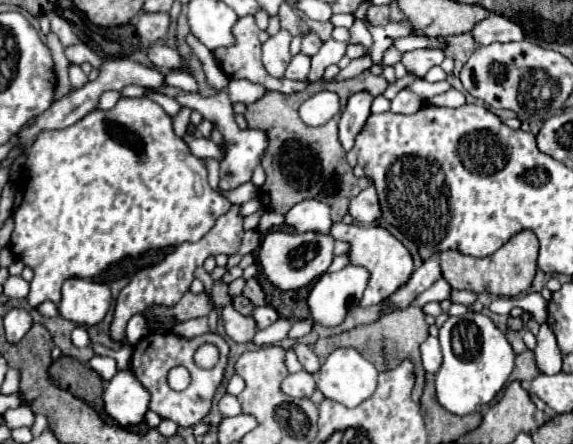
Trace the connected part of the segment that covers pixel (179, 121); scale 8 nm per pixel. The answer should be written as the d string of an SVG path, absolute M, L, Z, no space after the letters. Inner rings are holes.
M182 107L182 109L178 111L178 115L174 115L172 123L174 123L174 133L176 133L176 135L184 137L184 135L188 133L188 125L190 125L190 113L192 113L192 109Z

